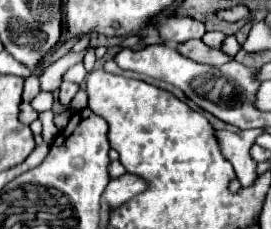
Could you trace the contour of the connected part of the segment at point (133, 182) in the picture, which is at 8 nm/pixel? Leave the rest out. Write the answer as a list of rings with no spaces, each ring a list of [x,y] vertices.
[[[126,173],[126,175],[110,180],[104,191],[104,205],[108,205],[110,209],[116,209],[146,189],[148,189],[148,181],[142,181],[142,177],[138,175]]]

